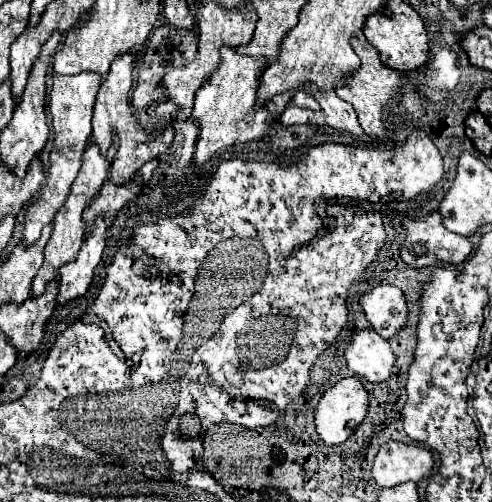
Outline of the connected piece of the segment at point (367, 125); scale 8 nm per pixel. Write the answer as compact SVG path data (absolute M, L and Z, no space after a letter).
M356 38L356 40L352 42L352 48L354 48L356 54L360 56L360 62L362 62L362 64L360 64L360 68L356 70L354 80L350 82L350 86L336 88L336 94L338 94L342 100L346 100L346 102L350 102L350 104L354 106L354 110L356 110L356 114L358 114L358 120L360 120L360 126L362 126L362 130L364 130L368 136L386 138L386 136L388 136L388 130L386 130L384 120L382 120L382 110L384 110L392 100L398 98L398 92L400 92L400 88L402 88L402 76L400 76L400 72L382 66L378 50L376 50L372 44L364 42L362 38L360 38L360 40Z

